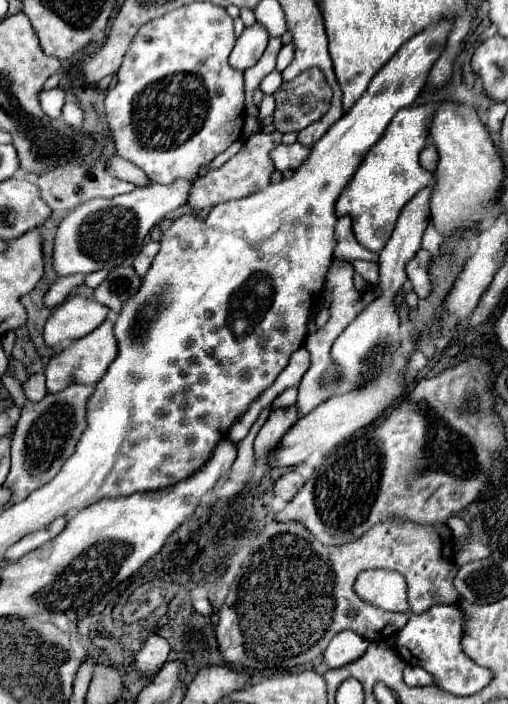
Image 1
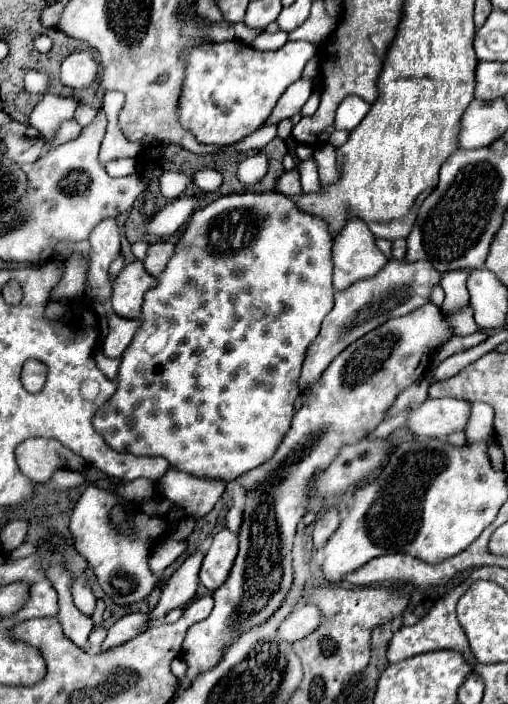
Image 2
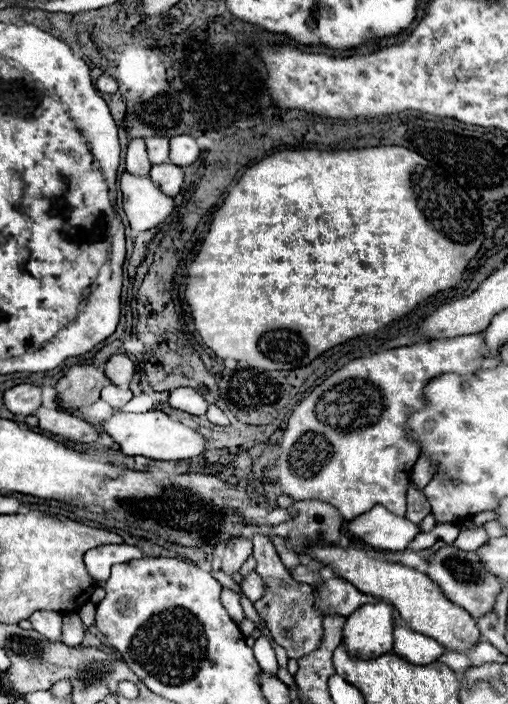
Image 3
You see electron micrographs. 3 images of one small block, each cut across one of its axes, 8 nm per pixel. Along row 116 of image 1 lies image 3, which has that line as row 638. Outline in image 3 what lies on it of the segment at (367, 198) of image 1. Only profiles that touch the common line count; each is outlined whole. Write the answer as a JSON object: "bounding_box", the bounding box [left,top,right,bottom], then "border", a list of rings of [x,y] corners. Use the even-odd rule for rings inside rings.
{"bounding_box":[390,618,446,664],"border":[[[394,618],[394,646],[390,652],[404,658],[410,664],[430,664],[440,654],[444,654],[446,648],[442,648],[434,638],[406,630]]]}

